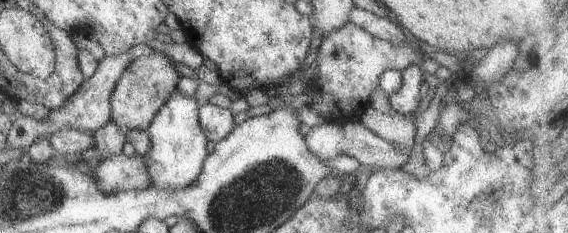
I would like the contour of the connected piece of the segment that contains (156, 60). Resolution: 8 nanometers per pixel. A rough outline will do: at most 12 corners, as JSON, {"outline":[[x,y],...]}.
{"outline":[[162,53],[132,59],[109,93],[123,134],[145,130],[180,78]]}

